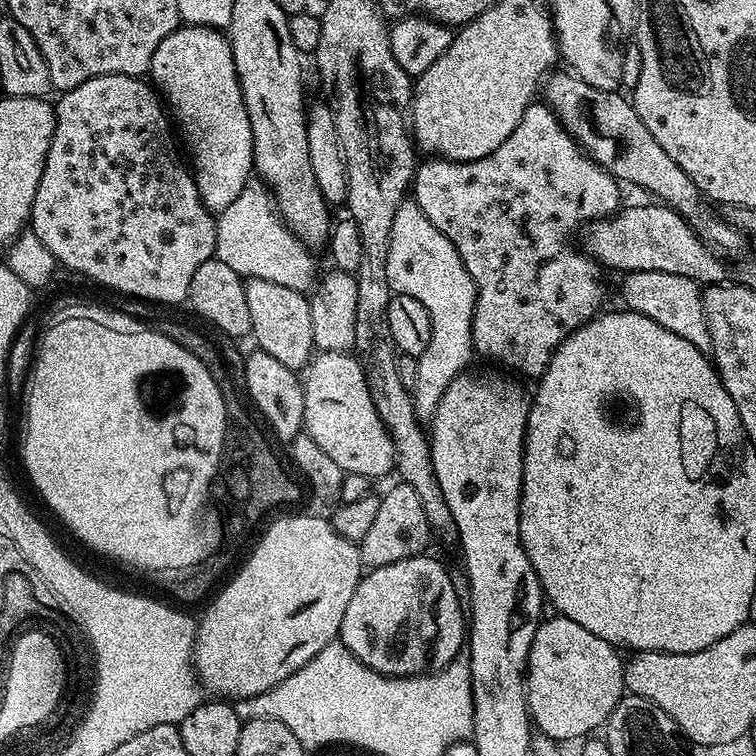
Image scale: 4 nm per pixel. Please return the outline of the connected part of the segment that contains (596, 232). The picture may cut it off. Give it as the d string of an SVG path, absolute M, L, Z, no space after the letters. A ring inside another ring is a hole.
M659 202L651 203L636 204L633 208L624 206L613 215L591 221L583 245L587 255L605 269L617 268L620 274L662 271L685 275L701 286L725 283L729 279L725 257L706 243L674 209Z

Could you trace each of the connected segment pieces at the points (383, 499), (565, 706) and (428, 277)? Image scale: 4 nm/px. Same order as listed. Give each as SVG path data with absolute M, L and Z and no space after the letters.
M396 482L396 485L380 496L378 515L366 533L366 538L358 541L360 562L365 569L371 570L390 566L394 562L409 560L421 555L430 541L430 529L426 522L426 513L422 511L422 502L409 484Z
M557 615L549 620L541 619L536 627L528 654L528 670L526 673L526 695L528 697L528 714L531 723L543 735L557 742L576 740L587 737L595 728L603 729L608 723L608 716L618 706L620 697L625 695L624 665L617 649L598 634L590 634L586 626L578 626L570 618Z
M405 199L394 214L394 226L390 226L390 255L386 258L386 278L393 293L398 296L418 298L430 314L430 342L426 350L416 357L418 375L411 388L416 417L421 422L431 421L438 410L446 386L469 367L474 360L472 346L472 315L476 309L476 284L470 278L454 242L422 214L415 199Z

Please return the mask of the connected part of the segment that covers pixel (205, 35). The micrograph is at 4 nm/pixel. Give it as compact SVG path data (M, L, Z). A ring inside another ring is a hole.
M184 24L174 29L154 50L149 77L165 105L169 108L183 145L188 146L192 156L190 164L196 177L200 197L208 210L218 214L238 198L250 182L253 170L253 130L250 128L249 112L242 98L240 81L237 78L231 43L223 31L215 28L200 28L196 24Z

